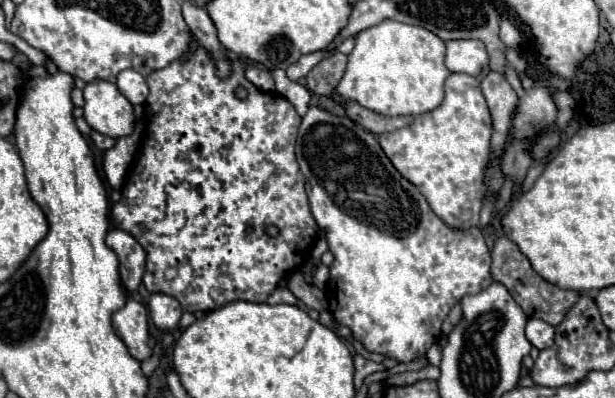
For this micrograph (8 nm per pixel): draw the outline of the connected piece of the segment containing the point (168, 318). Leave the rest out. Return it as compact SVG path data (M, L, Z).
M155 293L149 299L149 313L151 313L151 319L157 329L171 331L179 325L183 311L181 311L181 305L177 303L177 299L163 295L163 293Z

